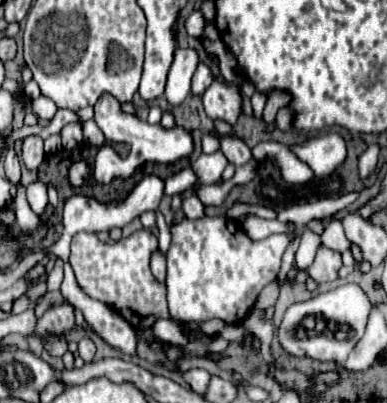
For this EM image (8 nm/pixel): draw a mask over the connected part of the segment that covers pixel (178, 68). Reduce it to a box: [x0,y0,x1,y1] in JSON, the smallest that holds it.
[165,47,199,107]

